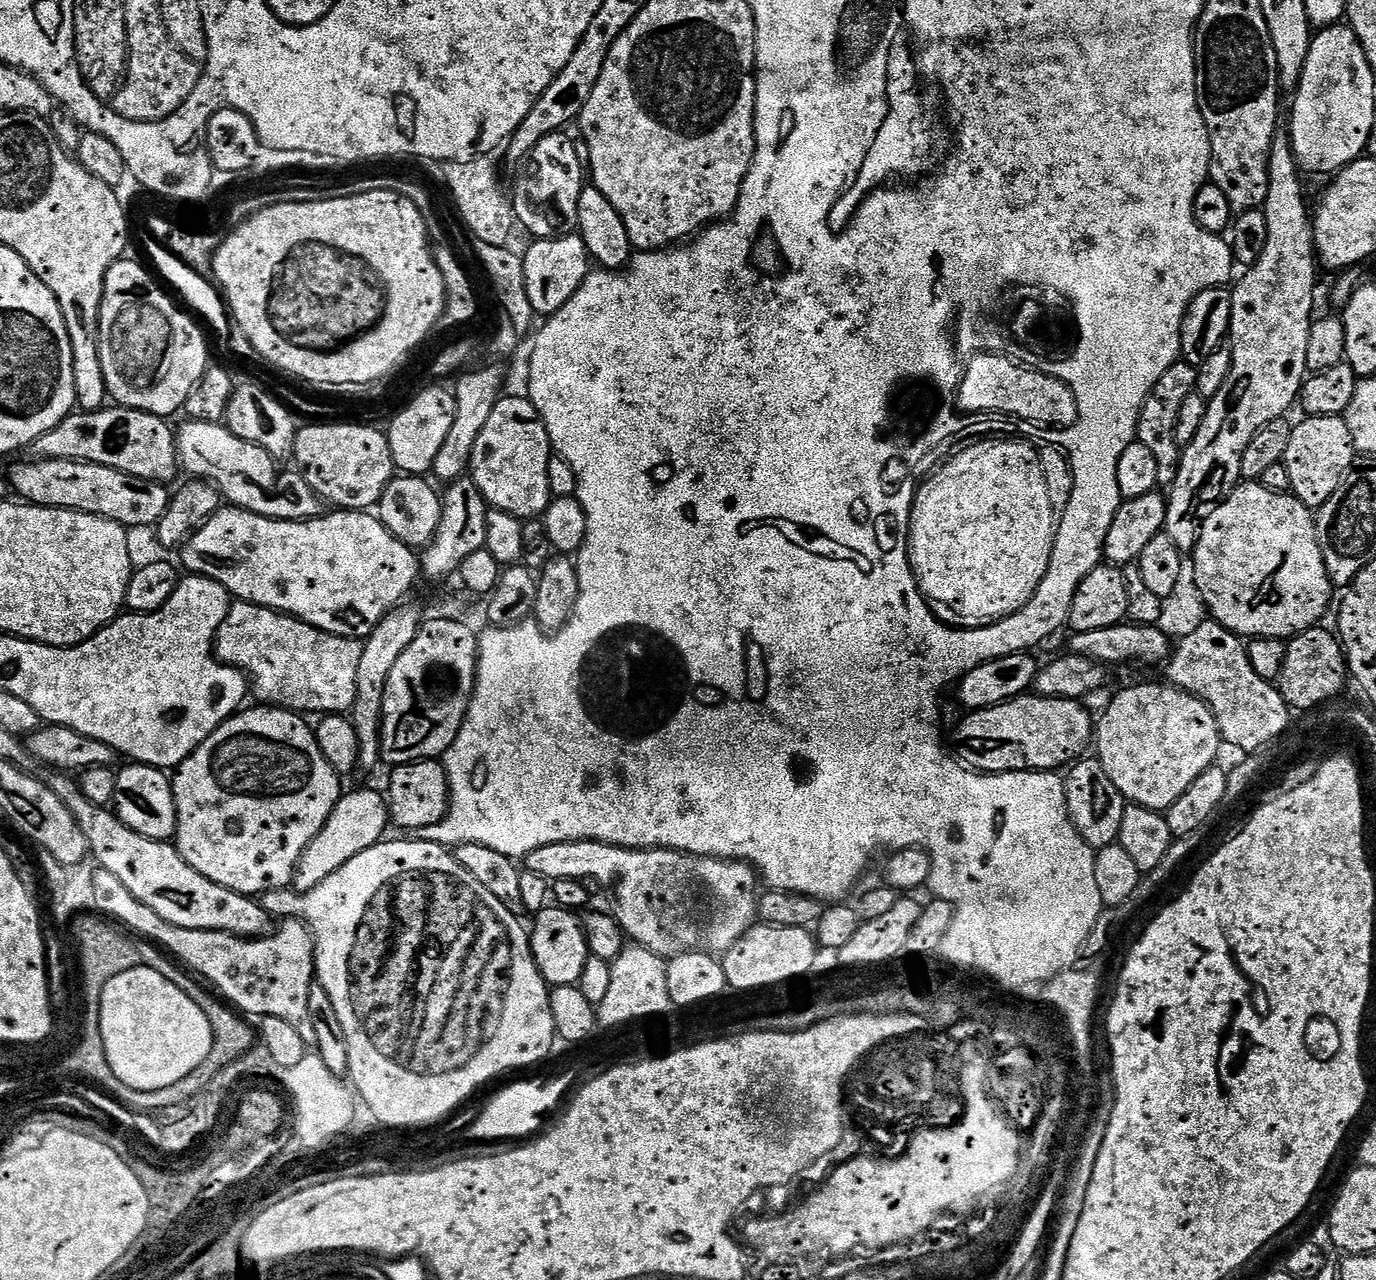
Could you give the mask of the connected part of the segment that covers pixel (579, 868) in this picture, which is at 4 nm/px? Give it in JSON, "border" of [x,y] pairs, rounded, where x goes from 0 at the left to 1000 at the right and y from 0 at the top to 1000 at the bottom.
{"border":[[[422,656],[420,658],[403,658],[400,661],[394,661],[388,664],[385,668],[380,670],[380,677],[388,683],[394,683],[400,689],[402,688],[434,688],[438,693],[442,696],[442,700],[445,702],[443,713],[451,722],[451,727],[457,735],[468,740],[471,743],[482,748],[488,748],[493,745],[499,744],[513,744],[515,745],[525,745],[530,744],[545,726],[550,721],[552,711],[552,700],[549,697],[549,688],[551,691],[551,681],[546,675],[542,675],[536,672],[523,672],[518,669],[505,669],[501,666],[491,666],[489,663],[450,663],[445,659],[436,659],[433,656]]]}

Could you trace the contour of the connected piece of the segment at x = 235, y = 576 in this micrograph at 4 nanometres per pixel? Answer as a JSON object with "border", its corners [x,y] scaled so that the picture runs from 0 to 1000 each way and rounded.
{"border":[[[161,395],[132,427],[134,441],[133,441],[133,443],[134,445],[137,443],[136,446],[137,448],[149,450],[156,455],[158,455],[166,462],[166,466],[171,467],[172,470],[178,469],[182,472],[198,475],[200,478],[206,478],[209,481],[216,481],[219,486],[243,497],[266,498],[282,480],[294,471],[296,466],[294,465],[302,458],[302,452],[306,452],[305,438],[300,429],[291,423],[286,417],[283,417],[283,414],[281,414],[281,411],[277,408],[275,402],[267,398],[263,400],[241,398],[239,401],[239,403],[233,402],[229,406],[200,406],[199,405],[193,405],[193,403],[180,400],[177,397]]]}

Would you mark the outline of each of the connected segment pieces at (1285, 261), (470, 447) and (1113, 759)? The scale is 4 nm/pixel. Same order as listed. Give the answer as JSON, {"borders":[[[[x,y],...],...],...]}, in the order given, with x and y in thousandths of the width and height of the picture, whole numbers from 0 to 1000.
{"borders":[[[[929,105],[924,112],[924,120],[923,120],[923,130],[922,130],[923,136],[923,145],[920,148],[920,158],[918,161],[919,170],[920,170],[920,195],[917,195],[917,202],[914,202],[914,205],[909,207],[906,210],[907,213],[901,220],[898,220],[898,225],[895,226],[895,229],[895,255],[894,257],[894,268],[895,270],[895,285],[894,286],[894,292],[891,295],[891,298],[888,298],[888,305],[885,305],[885,308],[882,308],[882,311],[878,313],[878,320],[876,320],[876,327],[874,327],[874,333],[871,333],[871,339],[868,339],[868,345],[865,345],[860,351],[858,358],[858,365],[853,370],[853,374],[851,376],[852,385],[848,385],[849,398],[847,398],[847,408],[846,409],[846,415],[849,416],[850,420],[853,420],[853,427],[856,427],[856,430],[861,433],[866,433],[869,430],[869,424],[872,420],[872,411],[881,398],[884,396],[887,391],[895,384],[895,382],[899,378],[902,377],[901,365],[903,364],[903,355],[906,352],[906,348],[908,348],[908,342],[911,342],[911,339],[914,339],[914,336],[917,336],[917,333],[920,333],[920,330],[926,330],[931,327],[934,324],[933,322],[938,316],[943,315],[945,303],[948,300],[949,295],[951,293],[951,284],[949,283],[949,270],[952,267],[952,258],[955,245],[953,245],[953,237],[956,236],[956,231],[956,209],[958,210],[958,204],[956,202],[956,190],[955,189],[955,183],[953,182],[954,170],[952,168],[952,159],[951,163],[951,156],[948,154],[948,144],[946,135],[942,124],[939,120],[939,112],[936,110],[935,105]]],[[[346,286],[342,289],[338,290],[336,293],[331,298],[334,297],[330,302],[330,309],[331,311],[331,326],[330,327],[330,333],[327,333],[327,339],[324,342],[324,345],[321,345],[321,352],[318,352],[318,358],[315,358],[315,364],[314,365],[313,371],[318,376],[328,377],[334,375],[342,366],[343,355],[344,355],[344,345],[347,345],[347,339],[350,339],[350,335],[353,334],[353,329],[356,327],[356,323],[358,322],[359,317],[363,313],[365,309],[365,302],[366,295],[363,288],[349,288],[352,286]]],[[[848,533],[826,534],[823,538],[815,538],[806,548],[802,560],[800,563],[799,560],[795,569],[796,590],[801,595],[804,605],[807,605],[807,611],[813,614],[818,626],[838,631],[839,634],[846,634],[856,627],[856,623],[865,617],[865,611],[883,598],[883,589],[887,577],[887,568],[877,550],[871,544],[866,544]]]]}

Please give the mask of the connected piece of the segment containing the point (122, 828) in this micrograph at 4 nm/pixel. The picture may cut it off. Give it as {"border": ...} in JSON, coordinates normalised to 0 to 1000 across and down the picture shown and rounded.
{"border":[[[52,605],[39,606],[41,607],[36,609],[37,617],[49,630],[60,648],[66,671],[70,671],[75,680],[83,683],[83,686],[86,686],[86,689],[89,689],[89,692],[92,692],[100,705],[109,708],[112,714],[128,725],[140,725],[148,728],[166,728],[171,731],[188,733],[195,727],[195,713],[189,707],[188,702],[153,689],[153,686],[144,683],[141,677],[136,675],[124,659],[97,652],[94,645],[84,638],[84,634],[63,625]]]}

